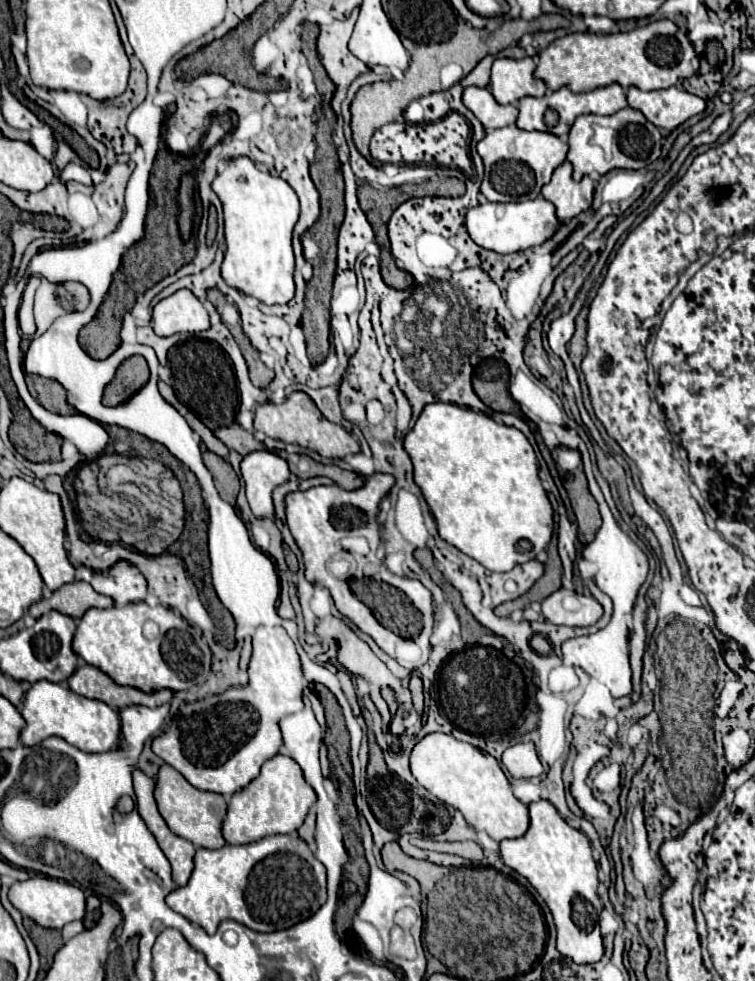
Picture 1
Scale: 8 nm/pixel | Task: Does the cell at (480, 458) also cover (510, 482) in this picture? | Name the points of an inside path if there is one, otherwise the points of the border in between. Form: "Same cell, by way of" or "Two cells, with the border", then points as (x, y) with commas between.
Same cell, by way of (495, 471)

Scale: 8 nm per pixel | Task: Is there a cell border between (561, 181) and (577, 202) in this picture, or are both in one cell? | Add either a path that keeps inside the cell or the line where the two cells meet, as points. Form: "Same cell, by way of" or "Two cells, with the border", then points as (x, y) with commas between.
Same cell, by way of (576, 195)

